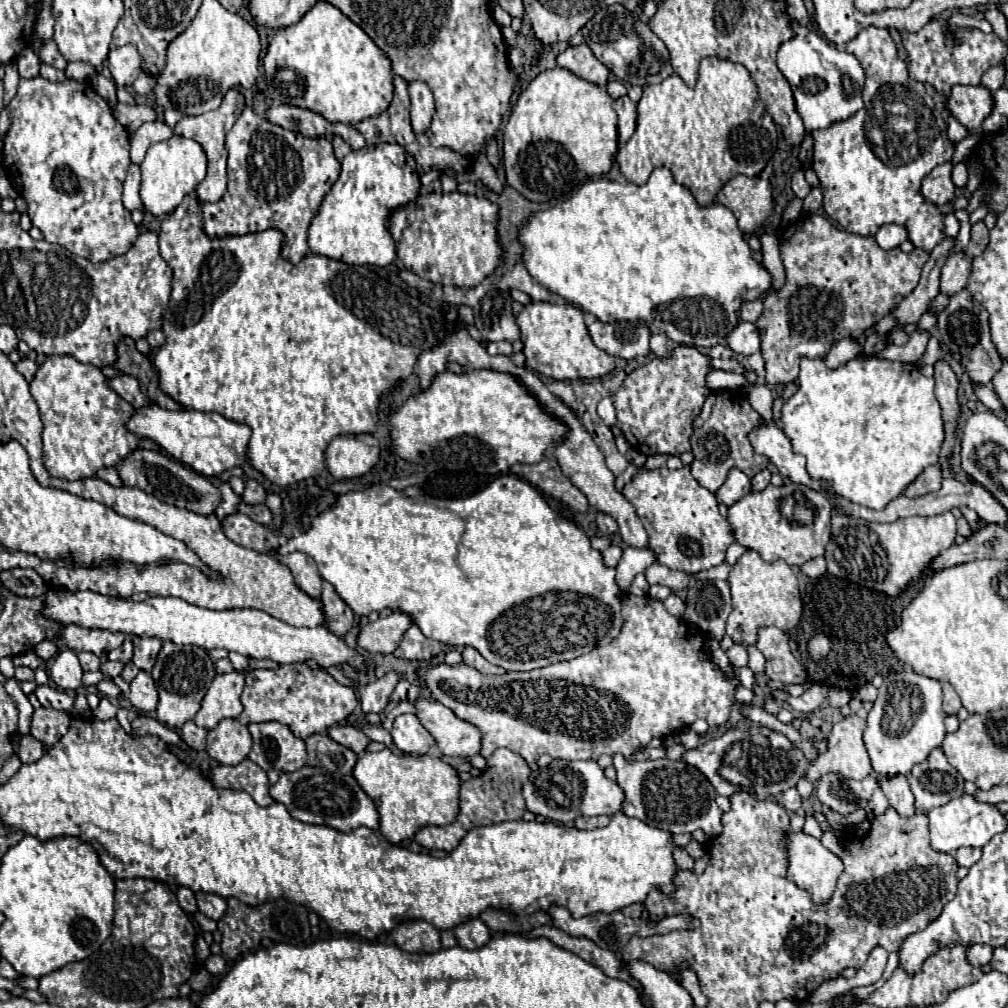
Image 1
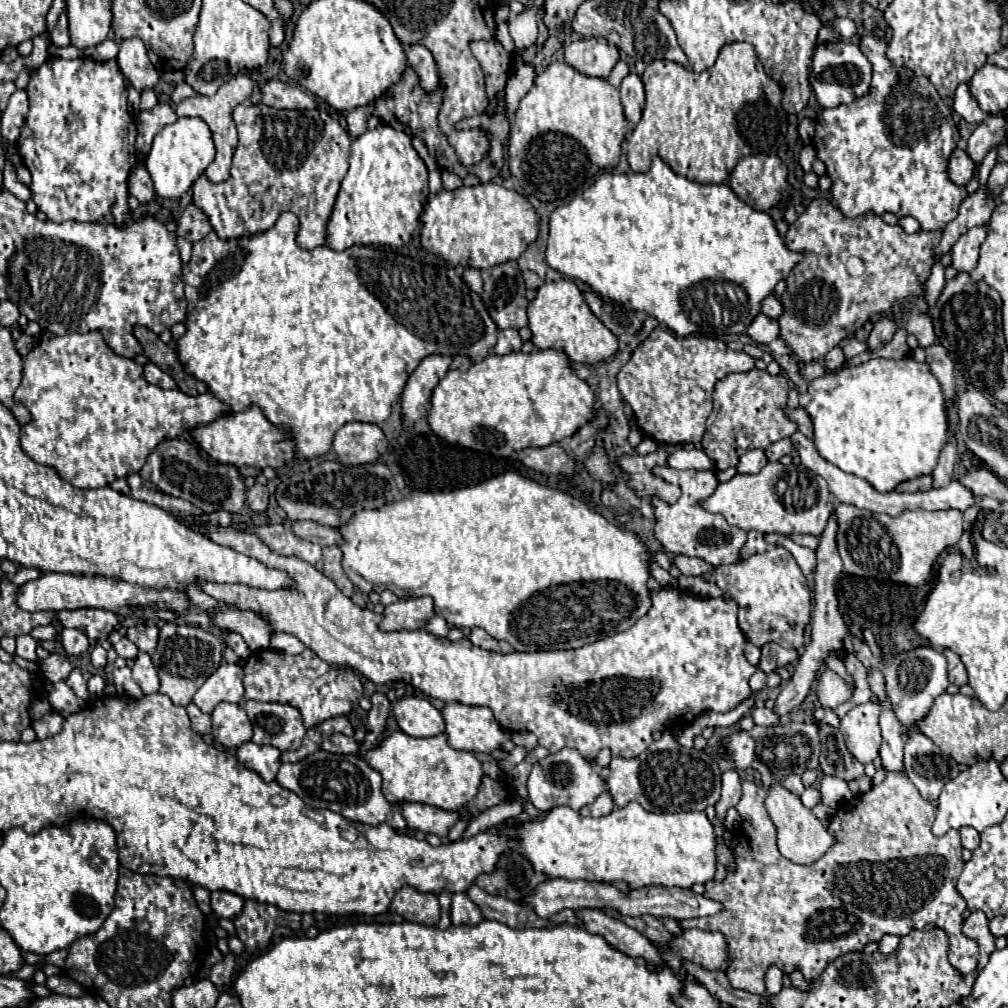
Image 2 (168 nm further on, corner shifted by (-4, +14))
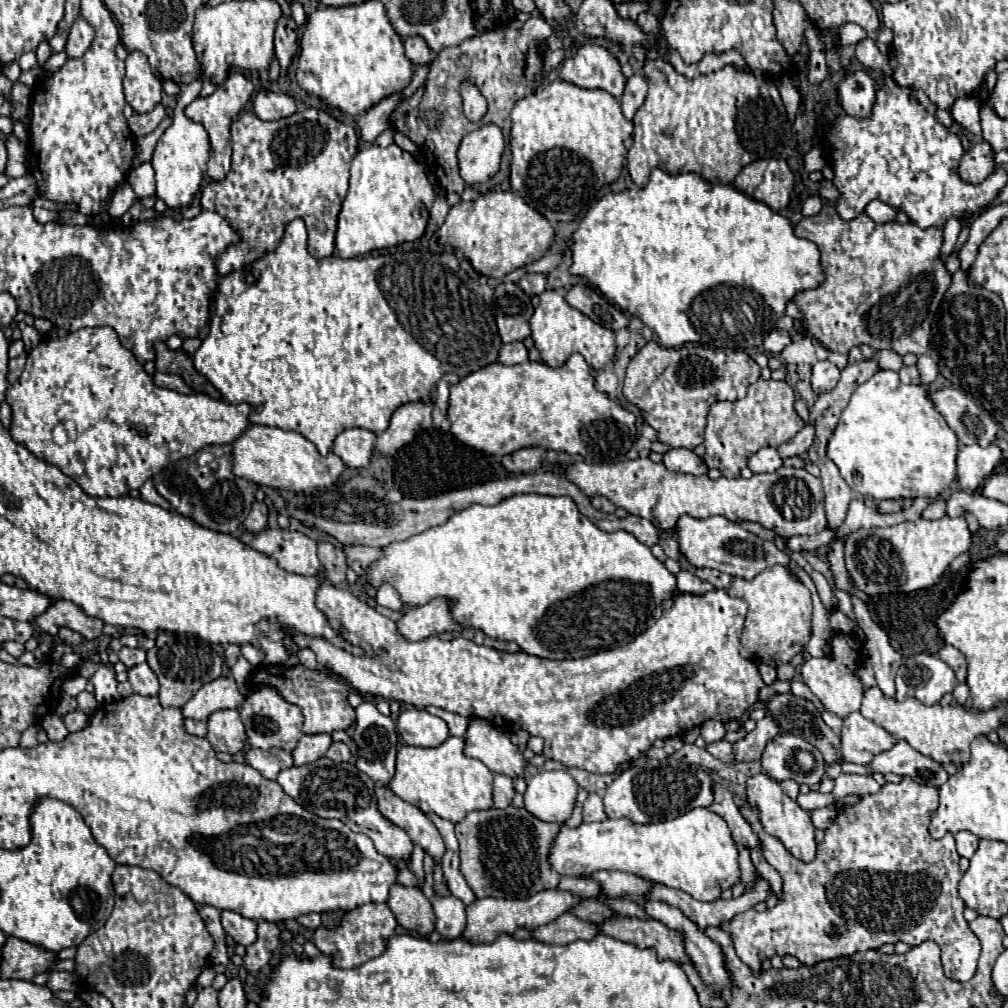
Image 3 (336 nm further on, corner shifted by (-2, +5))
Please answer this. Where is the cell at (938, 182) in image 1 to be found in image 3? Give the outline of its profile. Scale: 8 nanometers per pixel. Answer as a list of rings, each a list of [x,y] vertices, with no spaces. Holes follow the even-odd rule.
[[[979,142],[969,152],[963,154],[959,162],[959,176],[963,182],[981,184],[989,174],[993,174],[993,152],[987,142]]]

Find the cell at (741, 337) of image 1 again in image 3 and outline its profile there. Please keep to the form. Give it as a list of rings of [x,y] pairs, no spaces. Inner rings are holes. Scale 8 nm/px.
[[[771,330],[771,332],[763,338],[763,348],[765,348],[767,352],[771,352],[771,354],[777,356],[789,342],[791,342],[789,332],[785,332],[785,330]]]

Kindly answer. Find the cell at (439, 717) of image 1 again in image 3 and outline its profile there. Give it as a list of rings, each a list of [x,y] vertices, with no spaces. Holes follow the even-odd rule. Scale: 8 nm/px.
[[[471,718],[465,732],[463,754],[481,760],[491,772],[519,778],[525,768],[523,754],[509,740],[509,736],[491,722]]]

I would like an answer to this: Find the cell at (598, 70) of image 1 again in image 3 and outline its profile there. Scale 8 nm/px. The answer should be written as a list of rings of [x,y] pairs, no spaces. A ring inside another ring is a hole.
[[[585,44],[561,66],[561,78],[579,88],[601,88],[617,100],[623,94],[625,78],[617,56],[603,46]]]

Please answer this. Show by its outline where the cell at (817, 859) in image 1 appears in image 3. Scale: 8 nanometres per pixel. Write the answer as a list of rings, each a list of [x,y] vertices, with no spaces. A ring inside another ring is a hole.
[[[759,774],[759,776],[753,776],[749,782],[747,782],[747,802],[749,804],[755,804],[759,808],[759,818],[761,818],[761,824],[763,828],[777,836],[785,850],[795,856],[797,860],[801,862],[811,862],[817,854],[817,842],[815,842],[815,826],[811,826],[811,818],[809,818],[809,812],[803,810],[795,800],[787,798],[781,790],[781,784],[775,782],[773,778],[769,778],[767,774]]]

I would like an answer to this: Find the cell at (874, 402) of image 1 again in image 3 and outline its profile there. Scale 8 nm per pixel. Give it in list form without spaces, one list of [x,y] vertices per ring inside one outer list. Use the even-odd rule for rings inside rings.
[[[879,370],[871,380],[853,392],[827,444],[827,456],[835,462],[849,488],[875,500],[937,496],[945,492],[955,478],[957,450],[959,440],[947,426],[945,418],[937,412],[933,400],[929,398],[929,390],[923,384],[903,384],[899,374],[891,370]]]

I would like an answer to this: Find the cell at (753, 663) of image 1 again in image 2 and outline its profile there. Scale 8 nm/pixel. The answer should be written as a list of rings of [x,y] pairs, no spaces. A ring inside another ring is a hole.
[[[769,643],[769,645],[765,645],[763,649],[761,649],[761,663],[759,663],[759,669],[761,671],[765,671],[765,673],[769,673],[769,671],[775,671],[777,667],[785,667],[785,665],[789,665],[789,663],[793,663],[799,655],[797,655],[797,651],[789,651],[789,649],[783,649],[781,645],[777,645],[777,643]]]

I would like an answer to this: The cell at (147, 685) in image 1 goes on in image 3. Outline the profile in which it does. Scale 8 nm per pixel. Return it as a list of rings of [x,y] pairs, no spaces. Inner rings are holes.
[[[147,662],[133,666],[129,670],[129,682],[133,686],[133,692],[139,696],[157,696],[159,694],[159,680],[155,678],[155,674]]]

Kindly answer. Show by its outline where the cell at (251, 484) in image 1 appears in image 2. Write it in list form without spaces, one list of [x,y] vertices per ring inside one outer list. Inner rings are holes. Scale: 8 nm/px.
[[[257,483],[255,487],[251,487],[249,493],[247,493],[247,505],[249,505],[249,509],[251,509],[253,513],[259,513],[259,515],[265,513],[267,507],[269,507],[267,487],[261,485],[261,483]]]

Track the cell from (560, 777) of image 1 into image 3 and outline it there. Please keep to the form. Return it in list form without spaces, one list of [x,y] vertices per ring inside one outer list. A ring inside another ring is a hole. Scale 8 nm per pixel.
[[[567,770],[539,772],[529,778],[525,808],[543,822],[563,824],[575,810],[579,784]]]

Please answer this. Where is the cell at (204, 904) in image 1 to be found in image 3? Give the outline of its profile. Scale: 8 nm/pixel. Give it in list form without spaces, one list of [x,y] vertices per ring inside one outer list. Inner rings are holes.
[[[223,910],[223,912],[221,912],[221,924],[223,924],[225,932],[227,932],[237,944],[249,946],[249,944],[253,944],[255,938],[257,938],[257,932],[255,932],[257,922],[255,922],[255,920],[249,920],[249,918],[243,918],[243,916],[237,914],[237,912]]]

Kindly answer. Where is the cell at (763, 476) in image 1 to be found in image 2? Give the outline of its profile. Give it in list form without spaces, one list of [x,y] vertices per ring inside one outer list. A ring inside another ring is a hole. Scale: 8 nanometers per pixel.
[[[785,437],[785,439],[781,439],[781,441],[775,441],[769,449],[765,449],[769,461],[779,461],[783,455],[787,455],[787,453],[791,453],[791,451],[793,451],[793,443],[789,441],[789,437]]]

